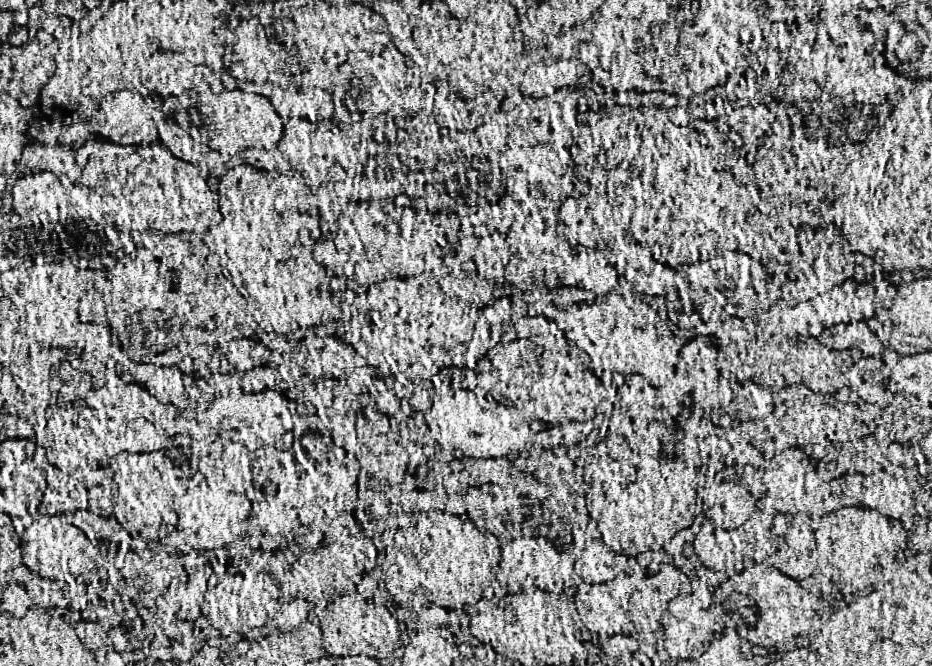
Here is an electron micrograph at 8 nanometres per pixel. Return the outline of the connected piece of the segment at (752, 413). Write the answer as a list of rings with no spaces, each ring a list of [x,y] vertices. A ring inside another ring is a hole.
[[[744,382],[740,386],[736,404],[746,418],[764,418],[774,412],[774,396],[756,382]]]

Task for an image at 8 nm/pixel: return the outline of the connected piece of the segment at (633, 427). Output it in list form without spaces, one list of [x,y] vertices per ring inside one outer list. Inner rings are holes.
[[[698,334],[698,336],[692,336],[688,338],[682,346],[680,346],[680,358],[678,358],[678,368],[676,368],[676,374],[674,378],[668,382],[668,384],[660,384],[660,386],[654,386],[650,380],[646,380],[644,376],[640,374],[634,374],[626,384],[622,384],[618,388],[618,394],[616,394],[616,404],[614,404],[614,414],[610,418],[610,424],[608,424],[608,434],[598,442],[598,448],[596,448],[596,454],[594,458],[590,460],[590,474],[588,474],[588,482],[590,486],[586,488],[586,498],[588,498],[588,514],[592,516],[592,520],[596,522],[598,526],[598,532],[600,532],[600,538],[620,556],[626,556],[626,558],[636,558],[636,556],[642,556],[642,554],[648,554],[648,552],[654,552],[654,550],[662,550],[676,532],[682,532],[686,528],[692,526],[694,522],[694,508],[696,508],[696,488],[698,488],[698,476],[696,476],[696,452],[698,452],[698,440],[696,440],[696,428],[698,428],[698,412],[702,416],[702,410],[704,406],[708,404],[708,398],[710,394],[718,388],[718,376],[720,376],[720,370],[718,370],[718,360],[720,360],[720,354],[724,350],[724,342],[718,338],[718,336],[710,336],[710,334]]]

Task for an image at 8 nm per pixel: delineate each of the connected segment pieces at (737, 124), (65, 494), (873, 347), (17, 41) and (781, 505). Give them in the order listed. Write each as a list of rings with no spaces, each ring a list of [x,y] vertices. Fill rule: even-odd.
[[[747,104],[733,110],[728,118],[728,124],[730,130],[740,132],[746,138],[746,142],[760,142],[768,134],[772,120],[774,112],[766,104]]]
[[[50,468],[48,472],[48,492],[46,506],[54,516],[70,516],[78,510],[88,508],[88,488],[84,488],[78,480],[66,476],[58,468]]]
[[[840,322],[828,330],[824,330],[818,340],[836,350],[848,350],[848,348],[860,348],[864,354],[878,354],[882,344],[878,336],[864,324],[864,322]]]
[[[12,24],[12,32],[8,34],[8,44],[12,44],[12,46],[22,46],[26,40],[28,40],[28,30],[26,30],[26,26]]]
[[[788,446],[774,458],[770,458],[764,466],[764,492],[756,500],[756,508],[766,516],[774,516],[778,512],[808,512],[808,508],[818,506],[822,500],[830,496],[826,488],[826,480],[818,474],[816,466],[810,462],[806,452],[796,446]]]

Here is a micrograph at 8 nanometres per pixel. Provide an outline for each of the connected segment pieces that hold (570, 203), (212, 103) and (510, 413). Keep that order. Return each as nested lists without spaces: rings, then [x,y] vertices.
[[[568,196],[568,198],[564,200],[562,208],[560,208],[560,218],[564,220],[564,224],[568,226],[568,230],[570,230],[570,232],[574,232],[574,230],[578,228],[580,216],[582,216],[582,212],[578,210],[578,206],[576,206],[576,200]]]
[[[244,88],[224,90],[220,94],[202,92],[196,98],[188,98],[186,106],[176,108],[172,114],[174,120],[202,146],[214,148],[226,156],[240,156],[248,148],[268,152],[276,148],[284,132],[284,118],[276,112],[272,98],[260,92],[248,92]]]
[[[442,388],[434,398],[434,408],[426,414],[426,426],[440,448],[460,450],[470,458],[494,458],[526,444],[532,438],[528,420],[522,410],[490,402],[472,390]]]

